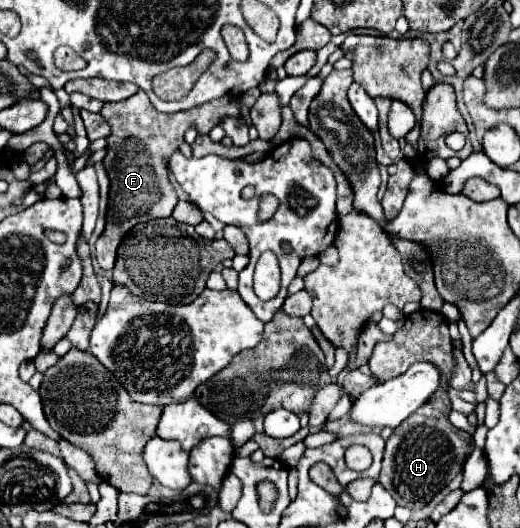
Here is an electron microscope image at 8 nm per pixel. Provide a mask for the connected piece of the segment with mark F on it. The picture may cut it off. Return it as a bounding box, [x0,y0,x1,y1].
[95,90,239,270]

